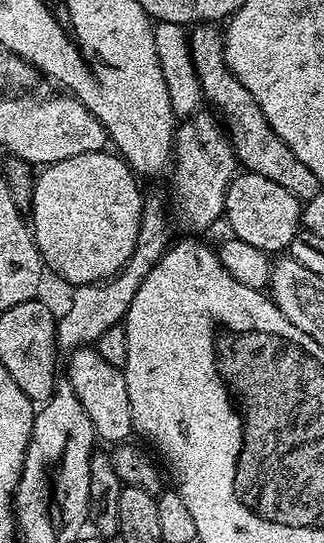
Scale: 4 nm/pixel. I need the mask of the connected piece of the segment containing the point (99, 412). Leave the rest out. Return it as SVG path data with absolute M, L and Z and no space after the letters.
M94 346L74 349L68 356L71 357L65 360L66 383L73 386L77 402L85 406L85 414L89 414L89 422L93 422L96 437L100 441L108 440L111 446L130 441L135 432L135 423L133 406L129 406L129 386L122 368L109 366L109 362L97 354Z

